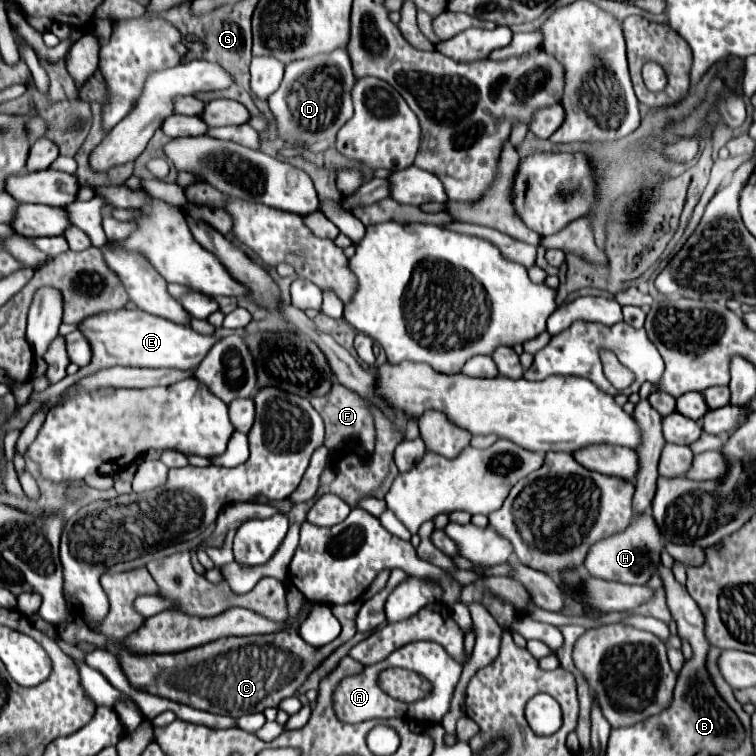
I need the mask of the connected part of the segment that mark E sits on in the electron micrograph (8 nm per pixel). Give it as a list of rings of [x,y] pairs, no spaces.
[[[112,310],[112,312],[100,312],[84,318],[78,324],[78,330],[84,334],[92,348],[92,360],[88,366],[80,368],[74,375],[67,375],[60,382],[48,387],[42,392],[33,392],[30,400],[38,400],[43,403],[51,398],[59,396],[80,378],[86,378],[102,368],[112,366],[138,366],[138,368],[178,368],[178,370],[194,370],[202,358],[208,354],[210,346],[218,342],[216,336],[202,336],[194,332],[190,326],[172,324],[170,320],[152,316],[144,310]]]

